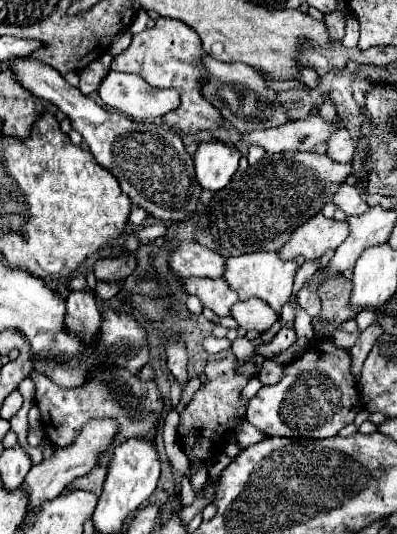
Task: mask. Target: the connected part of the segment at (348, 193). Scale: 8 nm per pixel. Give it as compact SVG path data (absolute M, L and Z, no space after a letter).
M341 185L339 191L333 195L333 203L337 209L343 209L347 215L361 215L369 211L371 207L361 199L355 187L351 185Z

